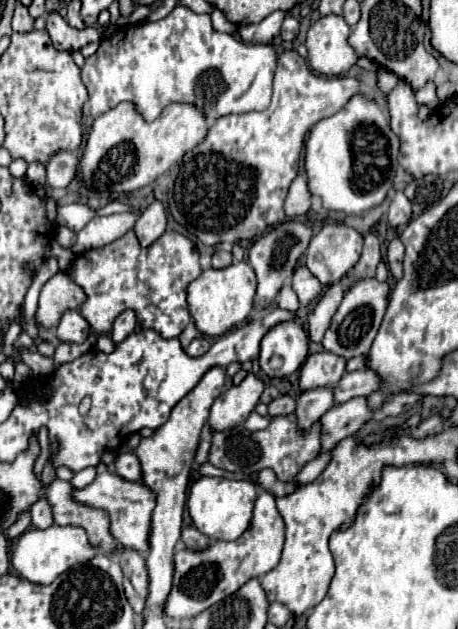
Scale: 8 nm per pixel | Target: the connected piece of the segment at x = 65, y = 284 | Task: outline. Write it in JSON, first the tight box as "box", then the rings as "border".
{"box":[35,272,85,328],"border":[[[57,272],[51,280],[47,280],[47,284],[41,290],[35,320],[45,328],[53,328],[59,324],[61,312],[79,308],[83,300],[85,292],[81,292],[81,286],[73,284],[67,272]]]}

